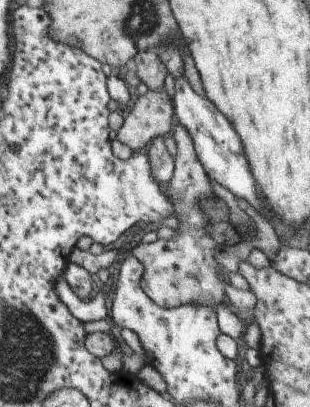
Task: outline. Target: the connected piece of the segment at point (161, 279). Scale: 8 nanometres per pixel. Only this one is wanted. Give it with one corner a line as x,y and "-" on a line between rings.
175,121
170,136
174,139
177,147
176,156
173,159
173,172
168,183
165,185
165,194
169,197
175,211
175,217
181,225
174,239
158,238
156,241
140,244
130,249
130,255
143,265
143,274
139,284
148,299
151,299
158,307
173,308
177,305
194,302
206,304
212,309
222,303
224,298
224,279
216,279
214,273
210,277
204,277
200,297
194,295
194,257
213,257
215,243
204,232
207,220
198,209
197,203
204,198
216,198
210,189
207,173
197,158
189,131
182,121

